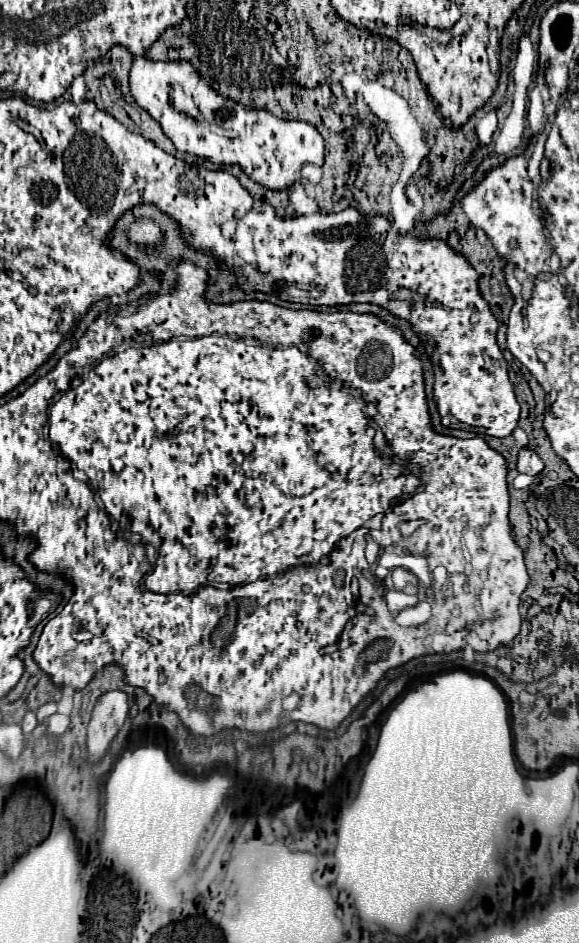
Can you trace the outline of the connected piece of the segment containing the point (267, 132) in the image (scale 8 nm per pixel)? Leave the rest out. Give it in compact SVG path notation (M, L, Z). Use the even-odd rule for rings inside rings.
M137 62L135 76L131 72L131 96L143 110L151 114L153 120L161 124L165 136L169 136L175 148L181 152L189 152L217 164L239 164L255 182L271 190L289 188L299 178L305 164L321 166L324 162L324 140L311 124L275 118L275 114L269 110L251 110L249 106L231 102L231 98L223 98L203 78L199 78L199 72L191 66L191 62Z

